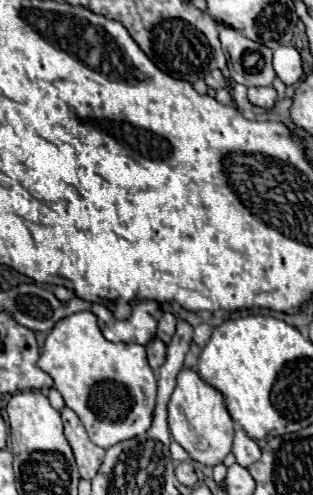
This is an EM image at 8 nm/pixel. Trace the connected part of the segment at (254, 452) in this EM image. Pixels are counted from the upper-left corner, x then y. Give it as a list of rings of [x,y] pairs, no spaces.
[[[236,425],[234,431],[236,431],[236,435],[234,435],[232,453],[234,453],[236,461],[238,461],[238,465],[250,467],[252,463],[256,463],[256,461],[260,459],[260,455],[262,455],[262,453],[260,453],[260,447],[258,447],[256,441],[252,441],[252,439],[244,433],[244,429],[242,429],[240,425]]]

